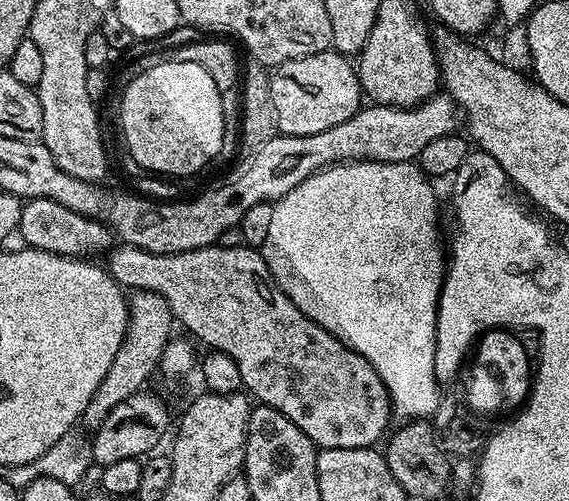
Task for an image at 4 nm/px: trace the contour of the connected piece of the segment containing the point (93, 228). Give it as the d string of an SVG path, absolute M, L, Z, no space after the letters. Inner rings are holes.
M48 198L23 203L17 235L22 236L21 243L27 248L71 258L94 258L97 252L109 253L116 244L115 233L102 221L76 214L76 210L68 210L68 206L60 206L60 202L52 202Z

